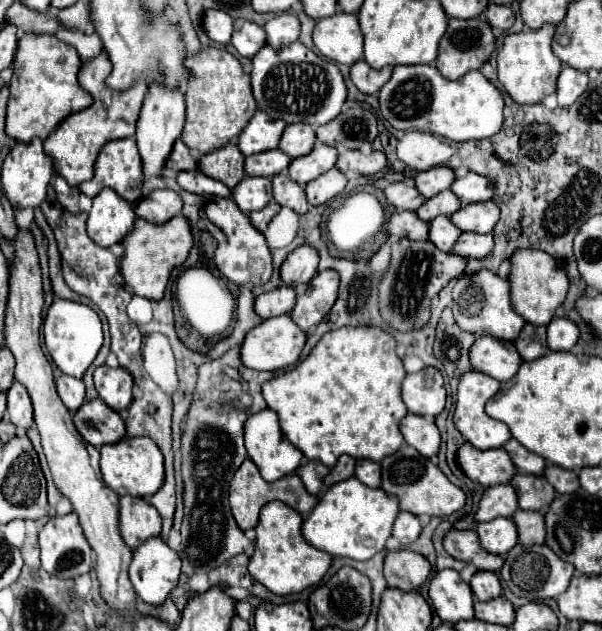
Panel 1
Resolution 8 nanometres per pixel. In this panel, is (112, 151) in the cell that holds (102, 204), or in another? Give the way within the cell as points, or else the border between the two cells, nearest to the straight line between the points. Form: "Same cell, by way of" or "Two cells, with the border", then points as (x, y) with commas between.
Two cells, with the border (93, 197), (97, 196), (101, 190), (109, 187), (115, 190), (121, 198), (127, 200), (127, 202), (135, 204)

